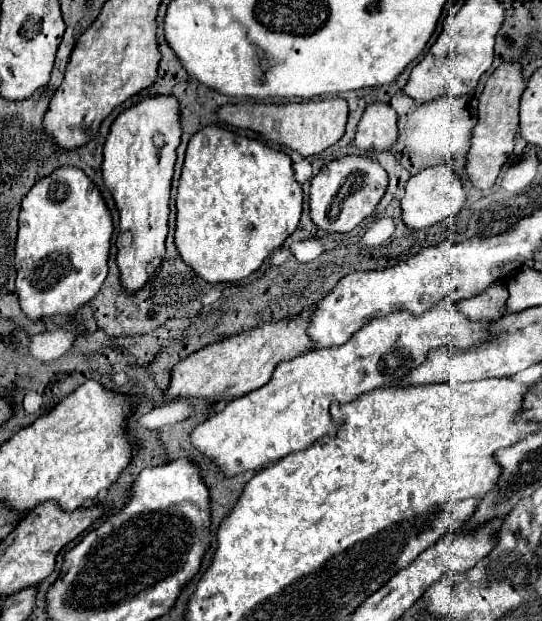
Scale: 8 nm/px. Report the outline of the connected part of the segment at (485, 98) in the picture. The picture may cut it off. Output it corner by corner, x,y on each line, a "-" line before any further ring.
519,61
501,63
487,79
485,89
479,97
479,121
473,127
471,149
465,165
467,177
477,189
489,189
491,185
495,185
501,167
507,163
509,155
513,153
515,135
519,129
519,97
525,89
521,69
523,67

